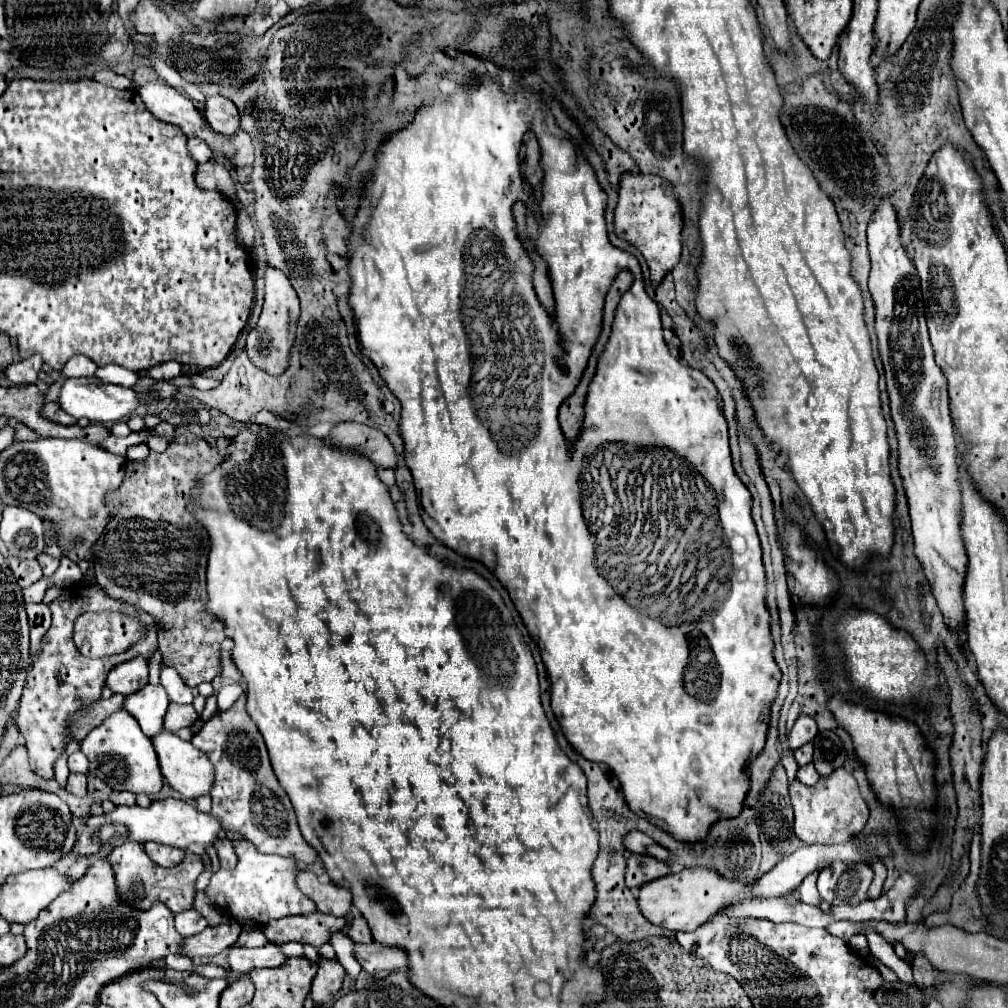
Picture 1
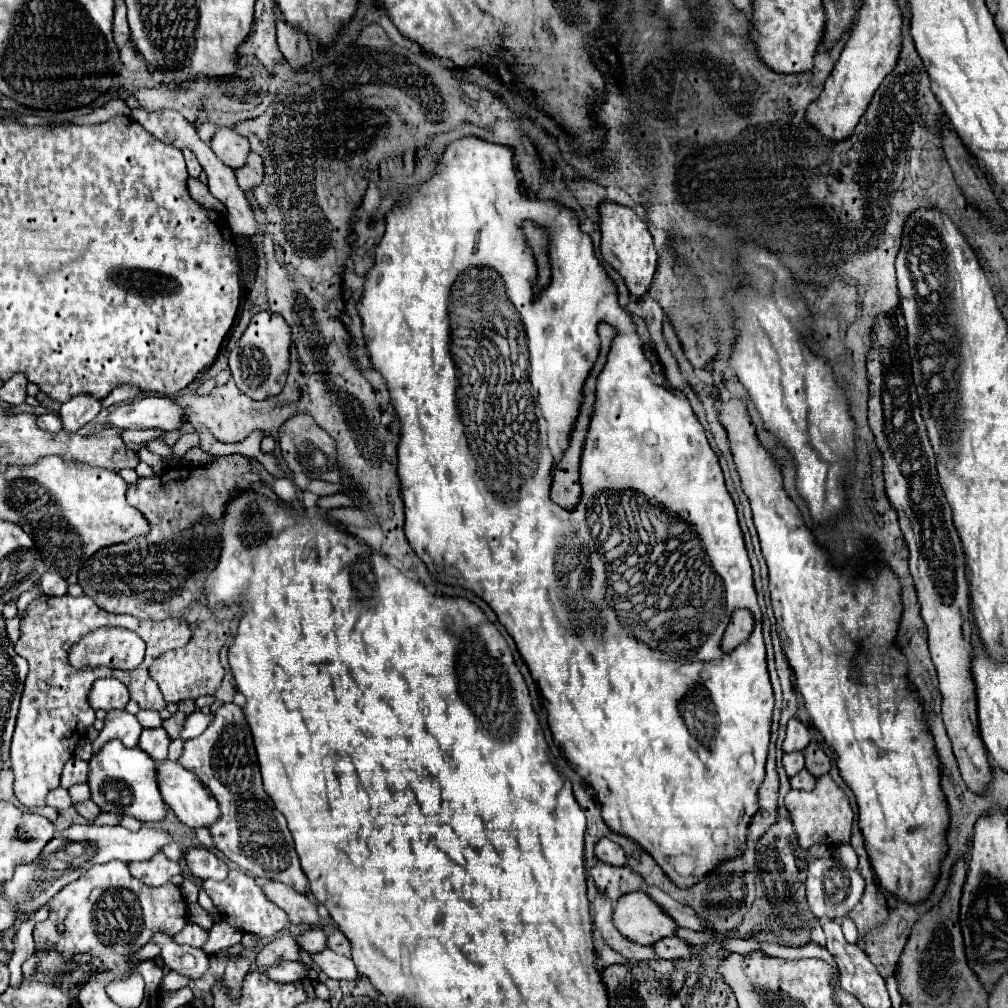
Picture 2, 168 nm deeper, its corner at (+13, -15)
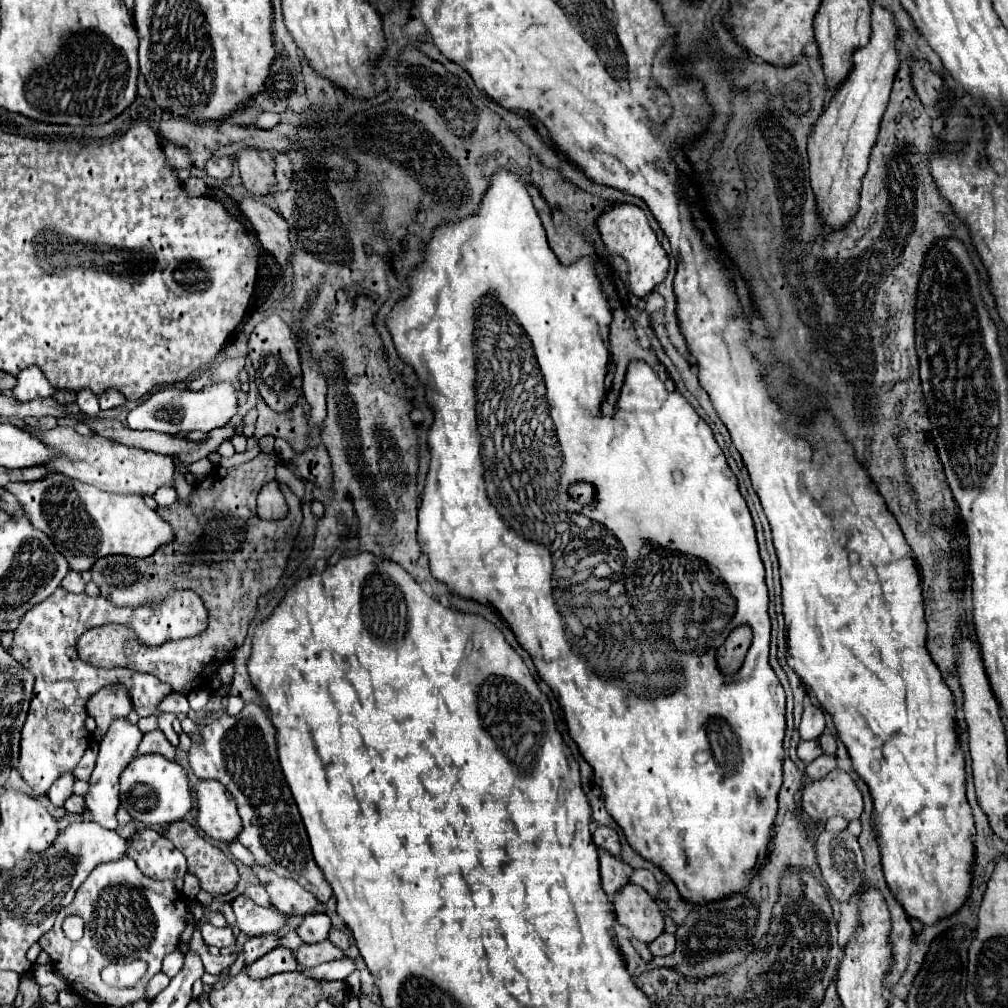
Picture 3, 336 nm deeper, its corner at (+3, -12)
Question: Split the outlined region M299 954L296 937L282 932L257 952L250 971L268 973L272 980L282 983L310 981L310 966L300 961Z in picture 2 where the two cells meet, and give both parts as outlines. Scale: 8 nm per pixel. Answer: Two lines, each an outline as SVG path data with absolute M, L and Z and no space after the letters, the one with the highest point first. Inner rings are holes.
M280 933L277 937L273 937L267 941L253 961L256 962L258 967L269 969L274 963L284 961L300 961L300 948L295 936L289 933Z
M255 961L250 965L250 971L260 971L268 973L269 977L275 981L288 982L305 982L310 981L310 966L301 961L284 961L274 963L269 969L258 967Z

